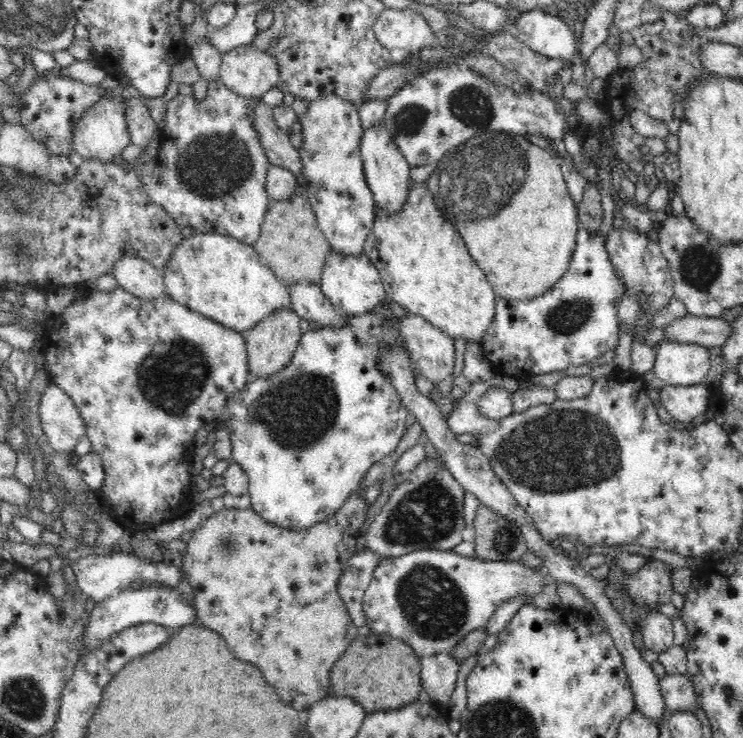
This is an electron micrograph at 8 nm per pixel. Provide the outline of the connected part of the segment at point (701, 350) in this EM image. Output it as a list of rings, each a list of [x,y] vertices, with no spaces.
[[[668,341],[657,350],[653,373],[666,385],[694,386],[708,377],[712,361],[707,347]]]

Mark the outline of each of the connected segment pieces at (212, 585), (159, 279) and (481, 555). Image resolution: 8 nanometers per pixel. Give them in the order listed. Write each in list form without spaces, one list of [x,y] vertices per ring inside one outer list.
[[[357,490],[350,494],[350,498],[343,503],[342,508],[326,520],[316,526],[310,526],[309,529],[290,530],[289,528],[281,528],[274,526],[260,518],[255,510],[251,508],[224,508],[212,514],[210,518],[206,518],[202,524],[192,533],[192,538],[187,545],[185,554],[182,555],[183,574],[187,581],[191,584],[194,591],[194,605],[197,610],[198,623],[214,630],[222,635],[226,644],[230,647],[234,656],[238,660],[250,662],[262,671],[266,683],[274,687],[278,696],[282,697],[284,702],[288,702],[299,712],[306,712],[315,702],[332,695],[330,686],[330,671],[334,663],[341,657],[346,647],[358,636],[358,626],[354,624],[346,604],[340,598],[337,591],[338,579],[342,574],[342,567],[346,561],[354,556],[357,552],[356,538],[360,536],[360,527],[366,519],[366,501],[363,497],[359,497]]]
[[[126,254],[114,264],[113,274],[118,287],[144,302],[158,300],[167,294],[164,271],[158,270],[144,258]]]
[[[486,505],[477,508],[473,526],[476,559],[512,562],[520,561],[528,553],[529,548],[519,526]]]

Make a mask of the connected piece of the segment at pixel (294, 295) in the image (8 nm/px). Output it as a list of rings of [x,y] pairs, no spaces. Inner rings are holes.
[[[320,282],[290,286],[291,308],[304,320],[317,322],[319,327],[346,327],[346,314],[335,307],[323,293]]]

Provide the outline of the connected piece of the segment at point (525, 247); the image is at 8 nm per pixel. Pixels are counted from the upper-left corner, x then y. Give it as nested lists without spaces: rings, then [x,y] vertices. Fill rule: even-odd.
[[[488,132],[470,138],[450,150],[447,156],[436,164],[434,171],[425,181],[441,215],[456,226],[458,232],[464,236],[471,257],[484,271],[498,297],[528,300],[542,296],[568,270],[568,264],[573,257],[572,252],[575,251],[580,224],[576,203],[567,189],[561,171],[562,162],[560,156],[550,155],[540,142],[533,144],[528,139],[513,133]]]

